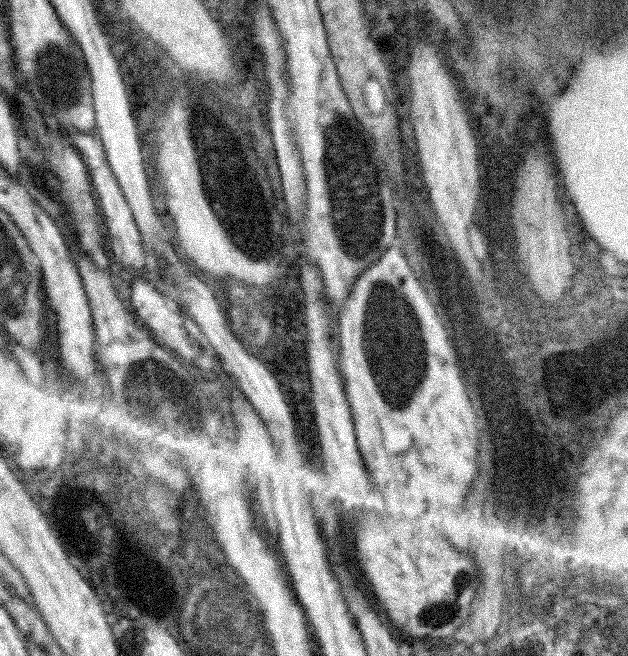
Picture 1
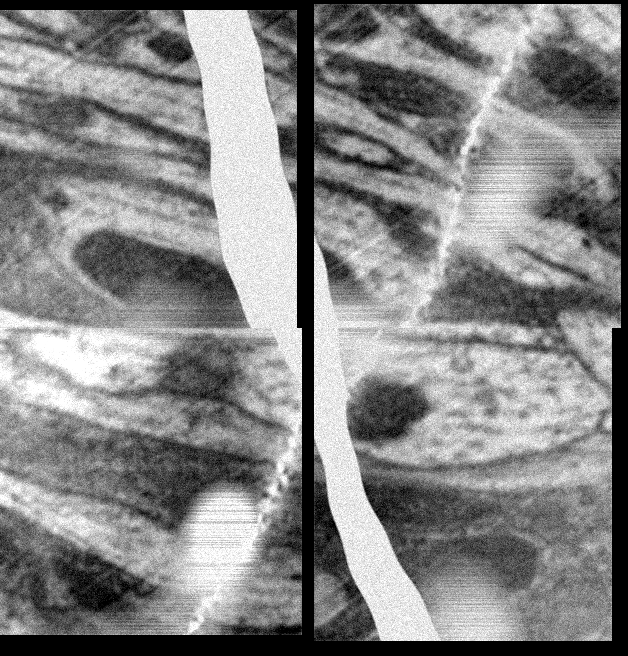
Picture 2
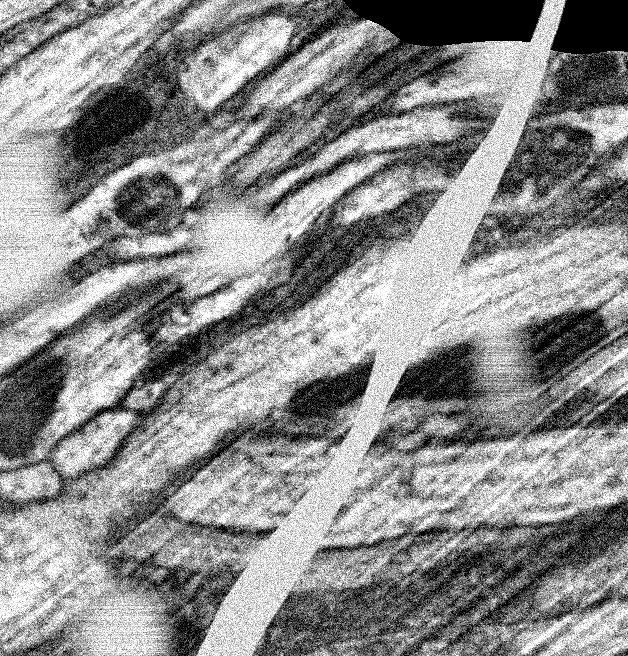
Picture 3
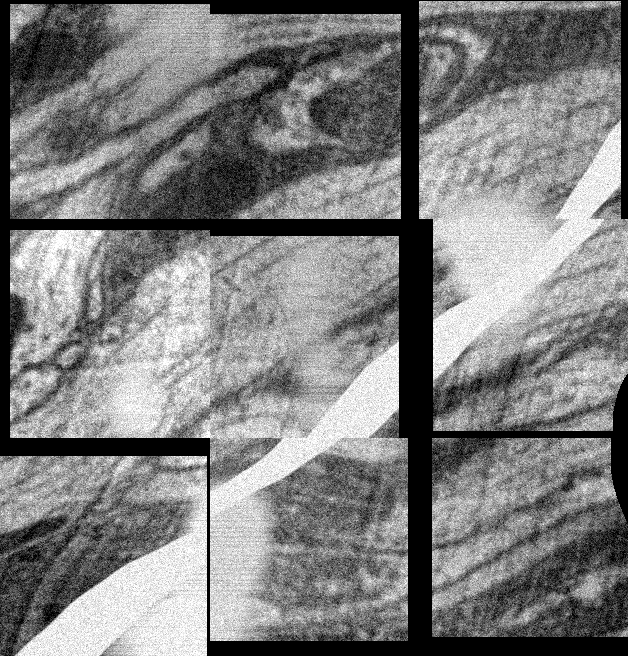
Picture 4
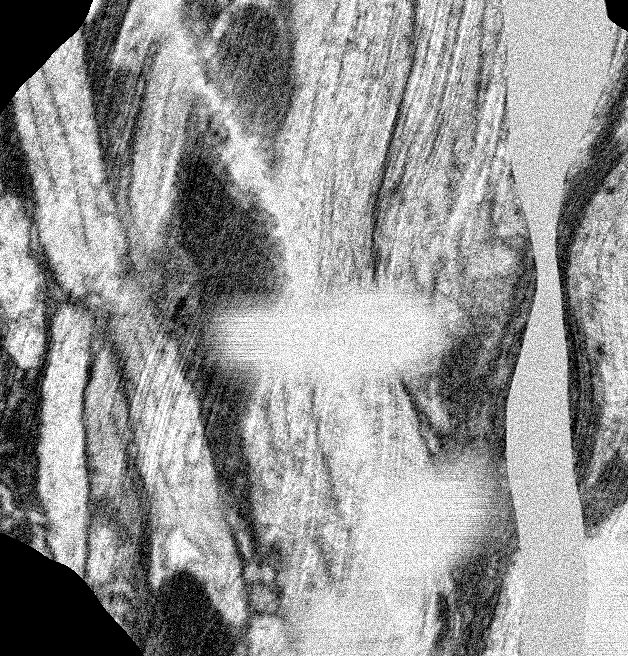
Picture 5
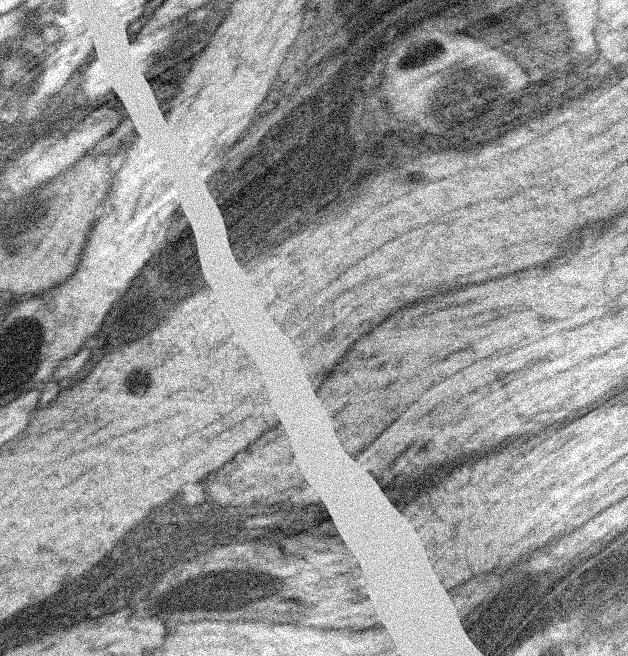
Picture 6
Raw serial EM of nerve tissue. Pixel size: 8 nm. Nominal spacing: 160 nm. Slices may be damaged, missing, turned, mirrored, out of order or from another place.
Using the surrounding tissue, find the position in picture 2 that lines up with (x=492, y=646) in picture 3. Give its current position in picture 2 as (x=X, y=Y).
(x=169, y=529)

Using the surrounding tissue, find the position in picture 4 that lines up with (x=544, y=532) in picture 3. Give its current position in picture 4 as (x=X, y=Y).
(x=446, y=464)

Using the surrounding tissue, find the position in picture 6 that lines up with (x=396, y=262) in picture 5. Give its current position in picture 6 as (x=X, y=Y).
(x=406, y=346)

